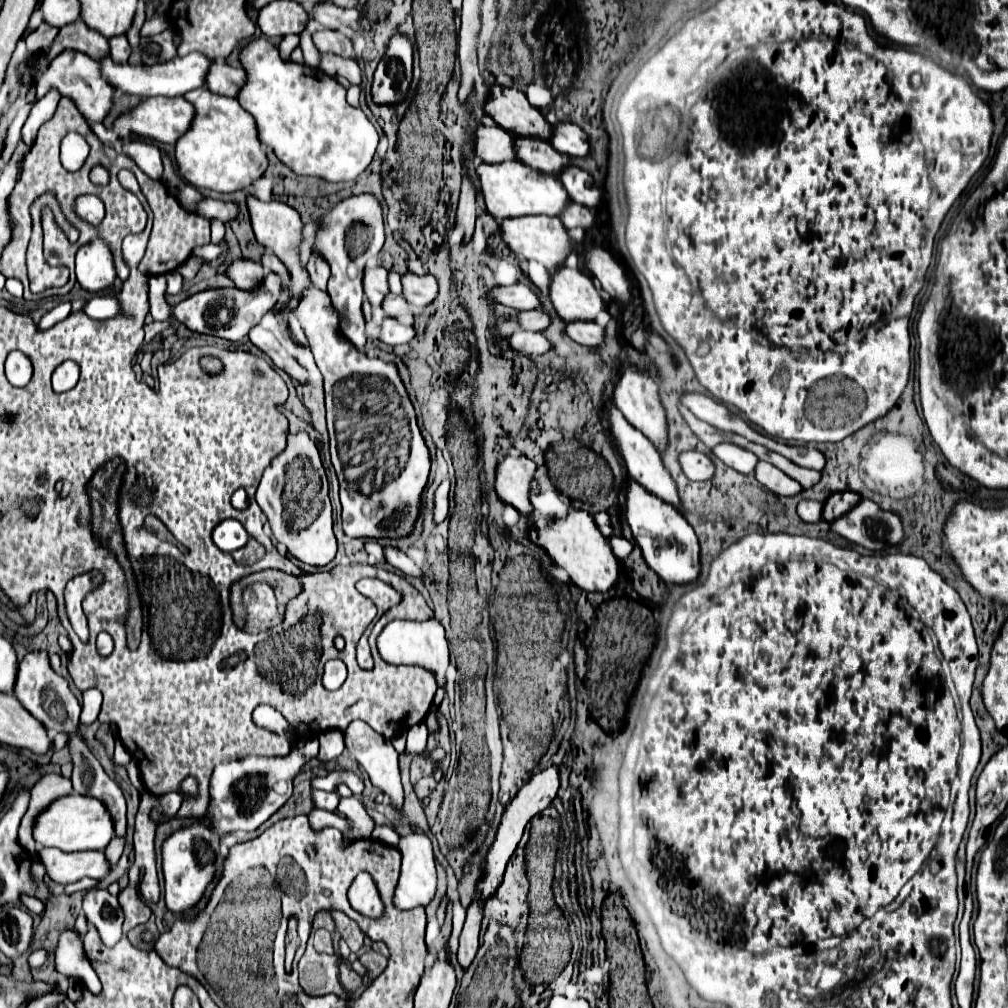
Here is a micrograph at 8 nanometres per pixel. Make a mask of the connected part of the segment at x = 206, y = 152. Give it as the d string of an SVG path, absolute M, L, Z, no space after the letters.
M197 88L185 94L185 100L195 108L193 126L175 142L175 164L179 174L197 188L215 192L243 190L267 170L267 156L257 138L255 120L237 104L235 98L211 94L207 88Z

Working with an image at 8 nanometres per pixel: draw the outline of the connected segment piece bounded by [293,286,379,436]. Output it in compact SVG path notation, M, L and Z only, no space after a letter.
M311 286L305 294L301 294L297 306L293 306L293 318L299 322L305 338L307 338L307 346L311 348L315 362L325 378L325 400L327 400L327 429L331 436L335 436L333 432L333 414L331 414L331 396L333 396L333 384L339 380L345 380L349 376L369 376L369 374L379 374L379 360L369 360L365 354L359 354L357 348L353 348L339 330L339 316L335 314L327 292L321 292L319 288Z

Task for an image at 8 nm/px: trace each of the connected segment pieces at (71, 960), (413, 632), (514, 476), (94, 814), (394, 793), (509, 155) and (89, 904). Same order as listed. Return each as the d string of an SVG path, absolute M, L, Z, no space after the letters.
M75 928L61 932L55 948L55 970L67 978L83 978L91 992L101 992L101 982L83 954L83 938Z
M435 616L423 622L407 622L407 620L389 622L377 636L377 650L379 650L379 656L389 664L419 664L423 668L429 668L431 672L435 672L437 684L445 686L449 648L447 648L445 630Z
M505 456L495 468L495 490L499 498L517 508L521 514L529 514L533 510L527 492L535 468L535 462L523 456Z
M67 794L53 800L41 814L37 814L33 824L33 838L39 846L59 848L61 852L105 850L113 838L113 820L97 798Z
M351 722L347 726L345 748L363 766L371 782L391 798L395 808L401 810L403 788L401 788L399 766L397 766L399 754L395 752L391 740L383 738L363 722Z
M479 124L473 138L475 154L489 164L499 164L507 160L517 160L513 148L513 136L499 128L497 124Z
M87 890L83 898L83 912L87 922L99 930L105 946L115 946L119 942L123 912L115 896L107 890Z

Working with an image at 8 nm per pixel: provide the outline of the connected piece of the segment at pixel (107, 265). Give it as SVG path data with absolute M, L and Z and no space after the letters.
M91 242L81 246L75 264L77 282L89 292L99 292L115 282L113 256L105 242Z

